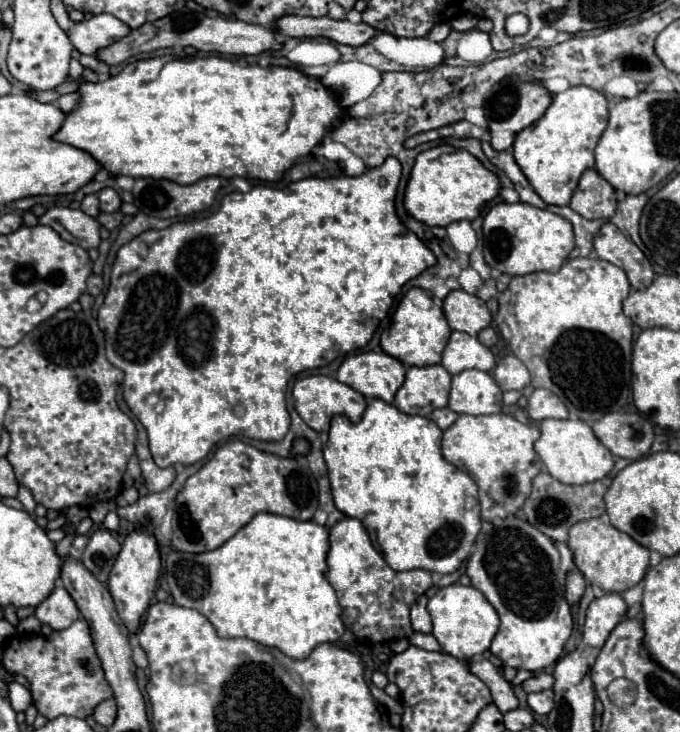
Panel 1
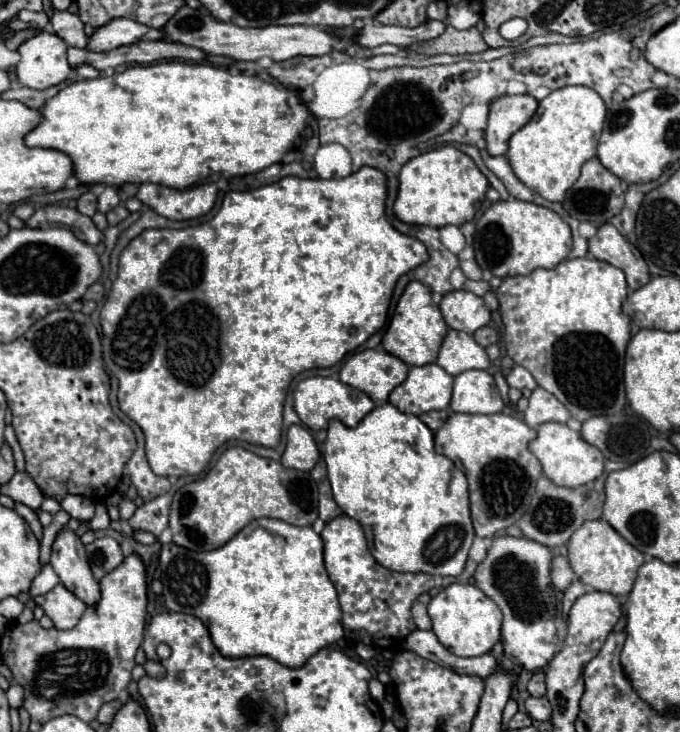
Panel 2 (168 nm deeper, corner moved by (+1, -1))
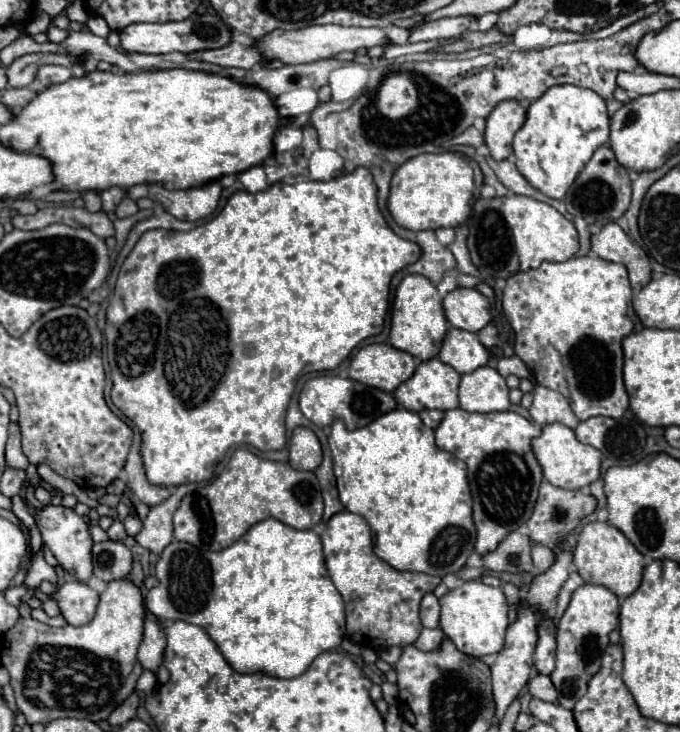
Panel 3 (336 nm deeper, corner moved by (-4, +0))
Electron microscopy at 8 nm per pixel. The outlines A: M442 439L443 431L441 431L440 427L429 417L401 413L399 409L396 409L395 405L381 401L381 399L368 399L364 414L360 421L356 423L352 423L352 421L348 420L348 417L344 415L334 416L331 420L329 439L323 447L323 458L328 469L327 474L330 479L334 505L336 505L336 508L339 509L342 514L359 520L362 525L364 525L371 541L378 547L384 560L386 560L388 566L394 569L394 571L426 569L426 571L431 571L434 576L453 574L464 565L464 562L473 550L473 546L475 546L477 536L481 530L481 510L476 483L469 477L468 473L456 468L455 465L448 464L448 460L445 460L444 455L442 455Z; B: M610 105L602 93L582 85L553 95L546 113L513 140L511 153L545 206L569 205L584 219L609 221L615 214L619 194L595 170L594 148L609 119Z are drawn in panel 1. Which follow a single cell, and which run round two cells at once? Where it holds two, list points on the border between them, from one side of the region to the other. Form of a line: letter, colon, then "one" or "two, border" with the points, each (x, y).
A: one
B: two, border (594, 168), (588, 168), (579, 177), (575, 190), (571, 194), (569, 204)

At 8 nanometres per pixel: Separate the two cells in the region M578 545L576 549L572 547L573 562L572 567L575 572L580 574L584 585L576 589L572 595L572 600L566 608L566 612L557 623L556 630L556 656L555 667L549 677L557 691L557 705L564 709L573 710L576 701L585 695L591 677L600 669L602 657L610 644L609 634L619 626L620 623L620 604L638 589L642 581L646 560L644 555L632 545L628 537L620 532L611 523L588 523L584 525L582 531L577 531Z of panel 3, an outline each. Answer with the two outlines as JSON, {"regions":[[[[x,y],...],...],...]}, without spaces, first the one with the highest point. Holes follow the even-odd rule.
{"regions":[[[[588,523],[582,531],[577,531],[578,545],[572,547],[572,567],[580,574],[585,584],[602,585],[610,589],[620,601],[625,600],[638,589],[642,581],[646,560],[644,555],[632,545],[628,537],[611,523]]],[[[584,584],[574,591],[566,612],[556,625],[555,667],[549,677],[557,691],[557,705],[564,707],[564,709],[573,710],[576,701],[585,695],[588,683],[591,677],[600,669],[602,657],[608,644],[610,644],[609,634],[619,626],[620,604],[621,601],[618,596],[614,595],[610,589],[602,587],[602,585]]]]}

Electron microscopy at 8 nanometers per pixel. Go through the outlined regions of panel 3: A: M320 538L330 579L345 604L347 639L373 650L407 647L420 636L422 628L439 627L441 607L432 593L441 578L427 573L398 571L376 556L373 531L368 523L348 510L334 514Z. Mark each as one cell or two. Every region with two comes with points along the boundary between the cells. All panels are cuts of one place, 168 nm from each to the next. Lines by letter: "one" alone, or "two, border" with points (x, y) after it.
A: two, border (431, 592), (428, 592), (421, 599), (419, 605), (418, 615), (423, 627)

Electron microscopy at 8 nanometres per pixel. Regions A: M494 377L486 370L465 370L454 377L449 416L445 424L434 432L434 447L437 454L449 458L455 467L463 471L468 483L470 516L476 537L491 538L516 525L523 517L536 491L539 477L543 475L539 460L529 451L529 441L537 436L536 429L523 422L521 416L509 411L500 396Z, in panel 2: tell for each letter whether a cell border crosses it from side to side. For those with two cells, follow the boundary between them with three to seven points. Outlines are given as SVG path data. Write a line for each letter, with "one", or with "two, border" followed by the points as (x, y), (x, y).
A: two, border (449, 411), (485, 414), (504, 411)

